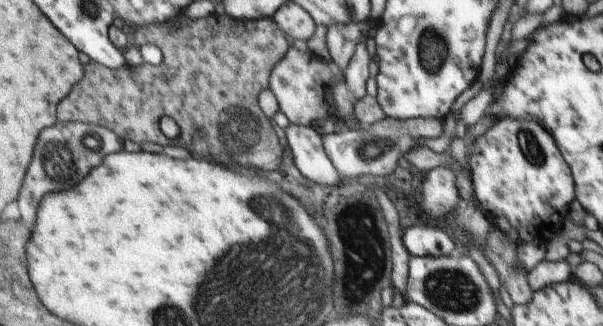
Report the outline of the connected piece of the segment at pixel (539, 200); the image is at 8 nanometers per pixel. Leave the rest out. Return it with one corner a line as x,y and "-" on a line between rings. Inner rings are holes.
505,117
496,121
472,145
468,155
469,173
473,186
473,201
492,219
505,219
523,237
533,231
533,235
545,235
545,231
561,229
567,219
569,203
576,197
575,178
571,177
571,167
567,167
564,155
556,145
556,140
538,123
529,119

